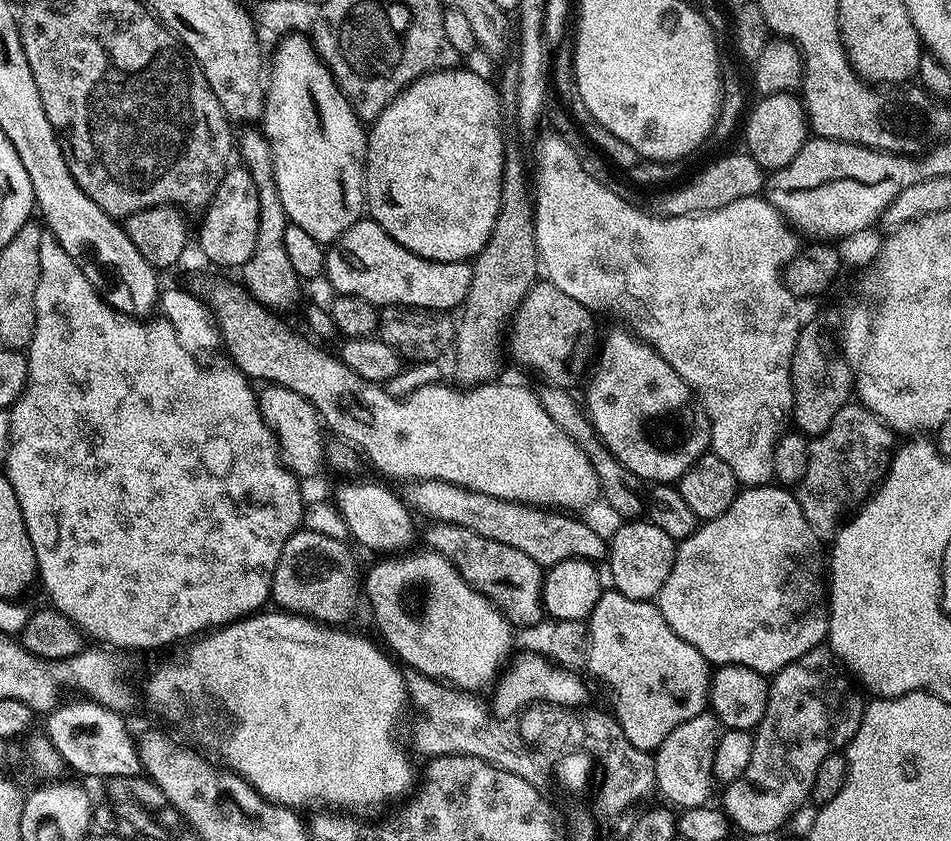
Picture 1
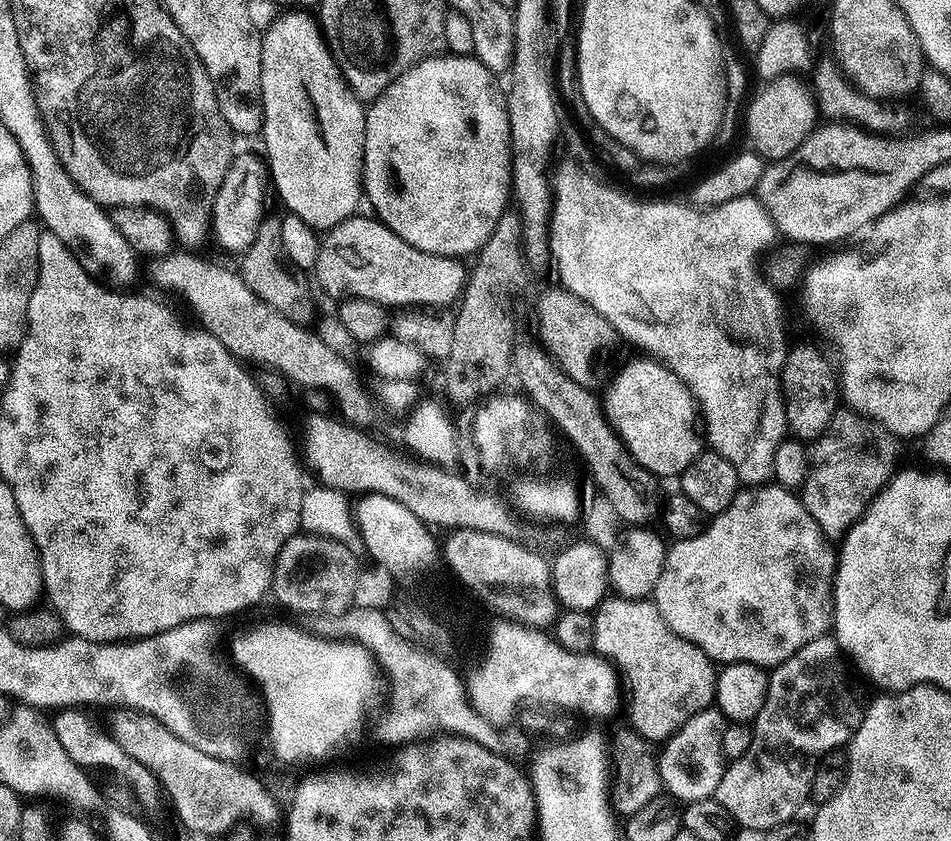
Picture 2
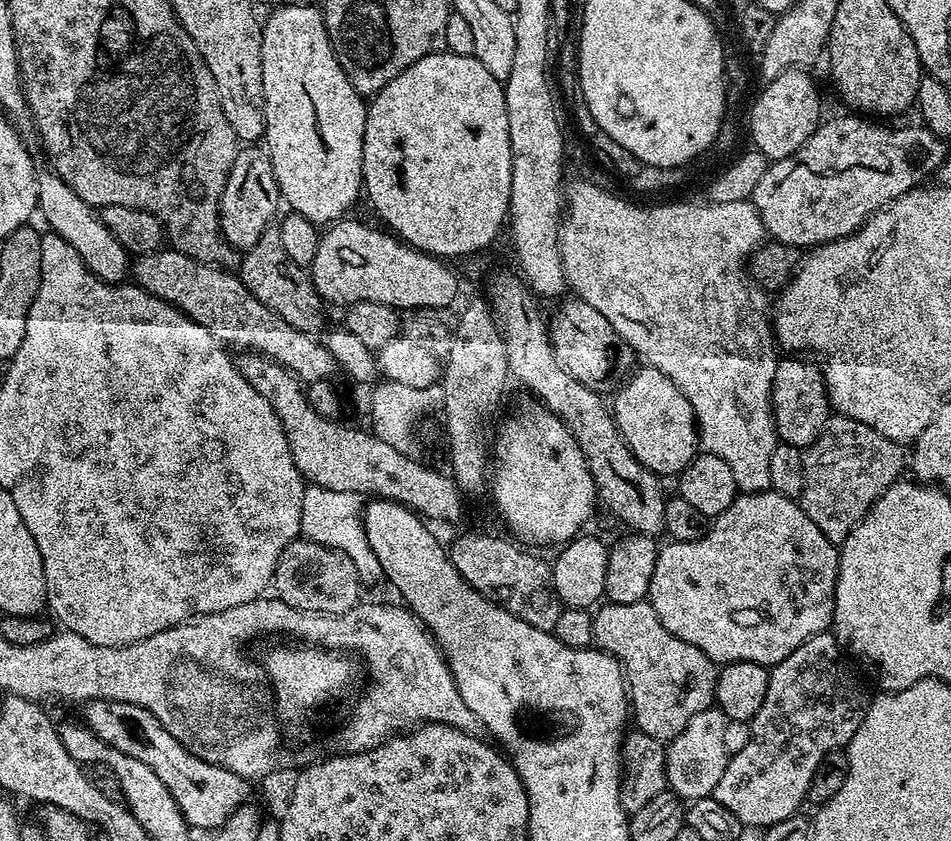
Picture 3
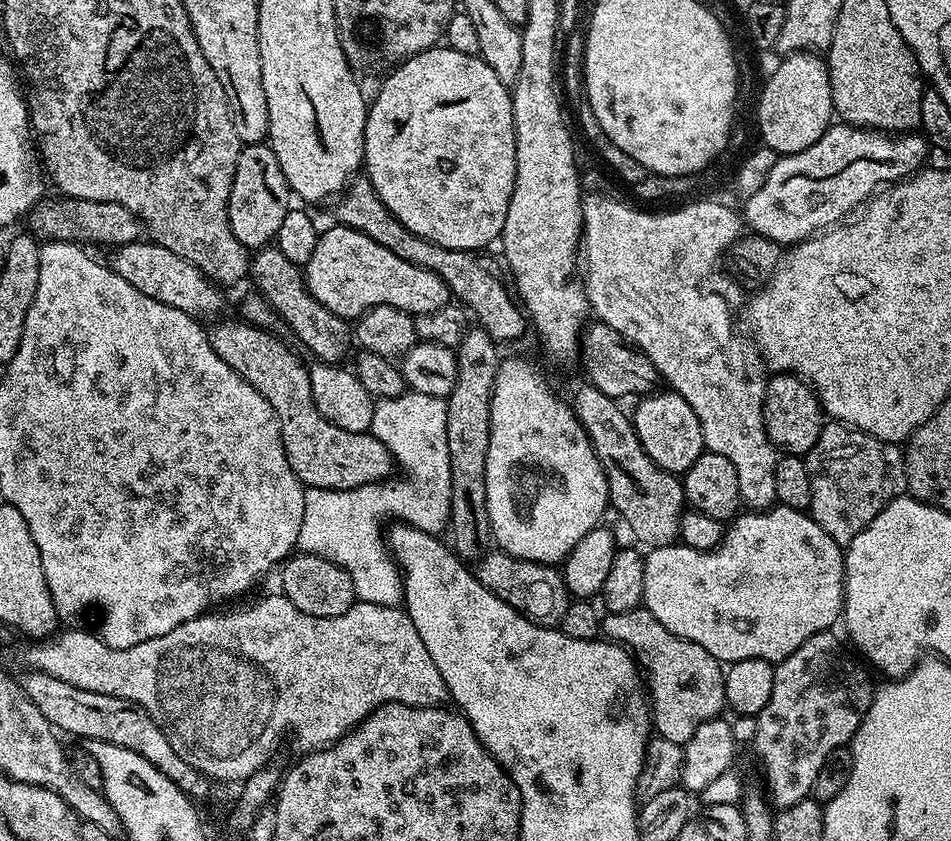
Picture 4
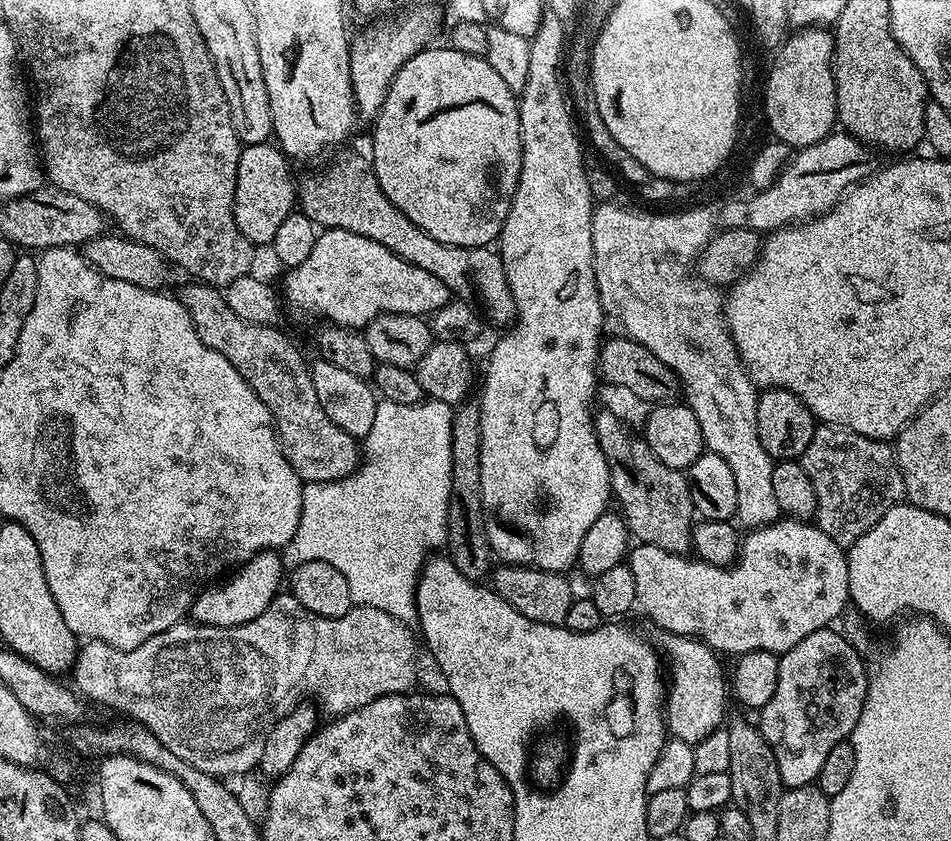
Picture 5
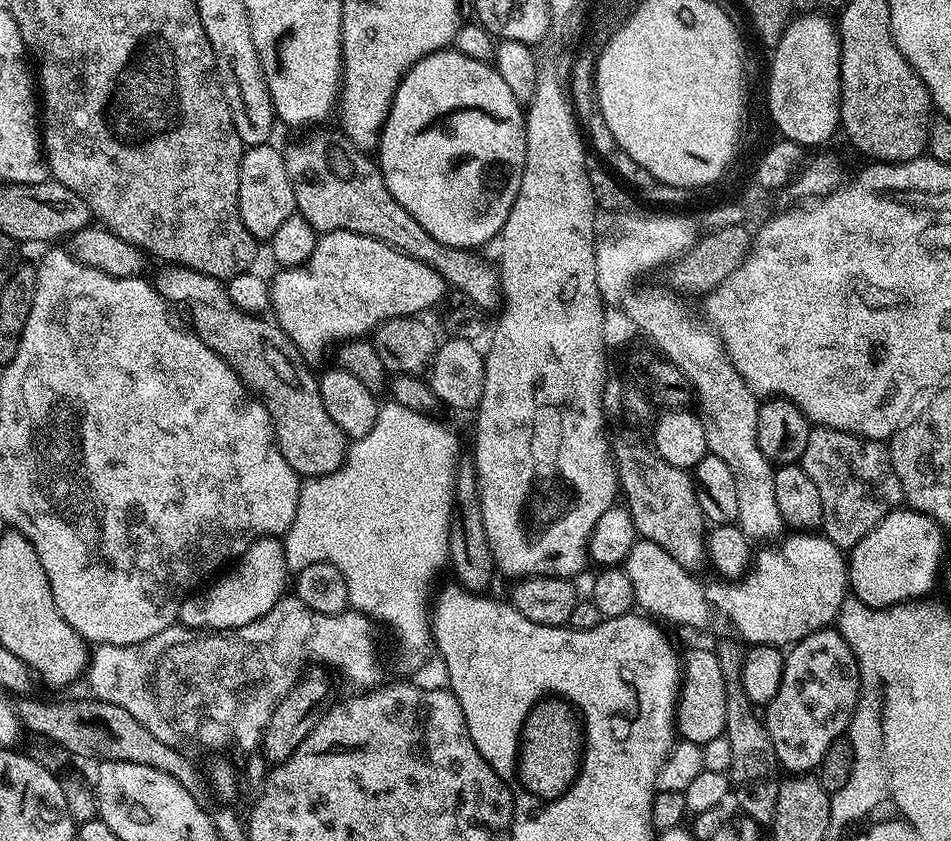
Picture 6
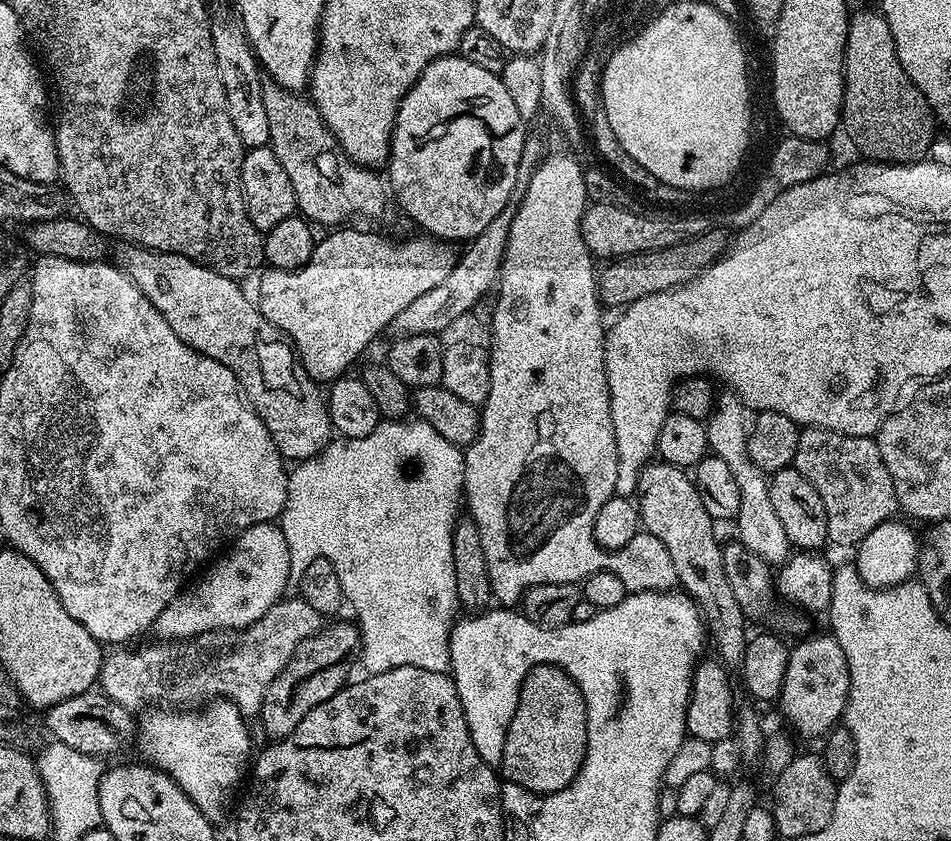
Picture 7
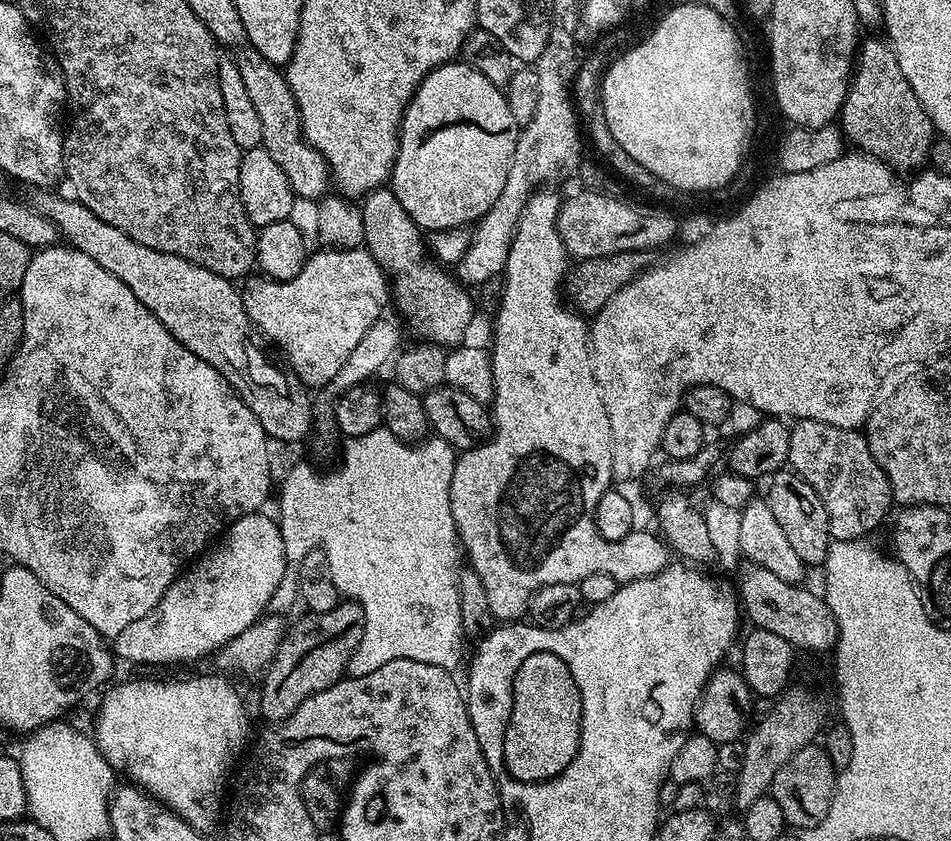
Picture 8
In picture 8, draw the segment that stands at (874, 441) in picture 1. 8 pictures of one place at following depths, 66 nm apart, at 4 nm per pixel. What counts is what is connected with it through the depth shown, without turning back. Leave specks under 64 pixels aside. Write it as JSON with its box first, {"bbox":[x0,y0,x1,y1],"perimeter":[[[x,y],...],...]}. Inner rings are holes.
{"bbox":[788,420,894,540],"perimeter":[[[798,420],[791,425],[792,429],[792,449],[788,455],[788,464],[791,471],[797,472],[806,482],[810,482],[810,486],[814,486],[814,494],[818,494],[818,498],[822,498],[822,506],[826,506],[826,514],[830,522],[829,537],[832,540],[864,540],[868,535],[883,522],[888,516],[888,511],[894,508],[892,499],[892,487],[886,478],[886,474],[882,470],[882,466],[878,466],[878,462],[874,458],[874,454],[870,454],[870,446],[867,439],[859,431],[851,428],[839,428],[838,426],[830,426],[826,422],[814,422],[813,420]]]}

